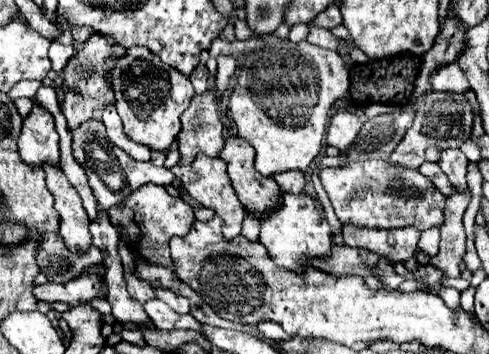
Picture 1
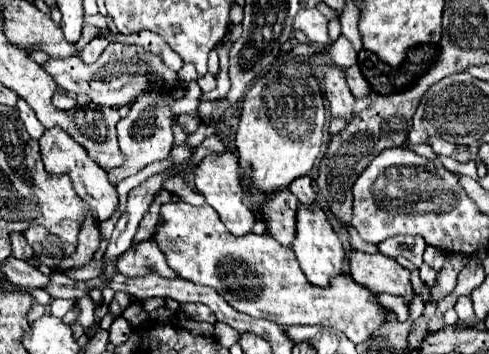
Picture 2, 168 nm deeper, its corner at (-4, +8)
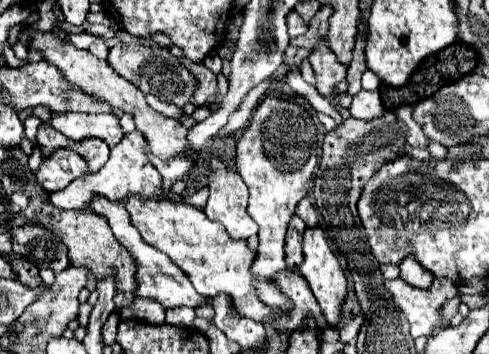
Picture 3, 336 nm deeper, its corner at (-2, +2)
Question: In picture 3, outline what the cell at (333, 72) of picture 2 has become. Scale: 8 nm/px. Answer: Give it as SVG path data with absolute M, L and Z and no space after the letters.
M321 40L309 54L309 62L315 70L317 78L317 90L319 94L331 94L335 86L345 78L347 70L343 64L337 62L335 54L329 50L325 40Z

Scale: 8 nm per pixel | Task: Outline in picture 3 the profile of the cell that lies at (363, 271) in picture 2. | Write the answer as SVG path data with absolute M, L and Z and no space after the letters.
M401 278L385 280L387 292L391 292L395 304L405 312L411 324L411 336L431 338L437 328L447 328L449 320L441 316L441 308L457 294L457 286L447 280L433 280L431 290L419 290L407 286Z

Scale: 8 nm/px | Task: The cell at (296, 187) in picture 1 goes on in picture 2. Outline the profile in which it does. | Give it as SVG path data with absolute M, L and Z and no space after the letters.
M299 176L289 184L289 190L299 198L301 204L313 204L315 202L315 192L311 188L311 178L309 176Z

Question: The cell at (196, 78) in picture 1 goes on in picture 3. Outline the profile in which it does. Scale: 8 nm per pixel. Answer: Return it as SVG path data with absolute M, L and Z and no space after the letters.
M186 57L179 59L199 81L192 99L198 105L208 101L208 98L218 94L217 77L203 63L194 63Z

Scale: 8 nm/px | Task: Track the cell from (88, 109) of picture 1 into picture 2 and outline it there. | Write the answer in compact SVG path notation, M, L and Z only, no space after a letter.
M103 36L93 38L93 40L83 48L83 52L81 52L79 58L81 58L85 64L93 64L93 62L101 56L101 52L105 50L107 44L109 44L109 42L107 42L107 38L103 38Z

